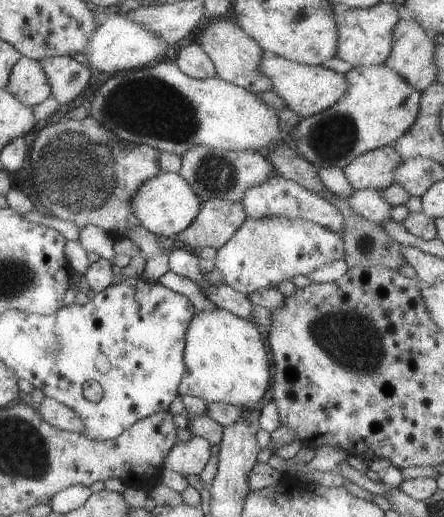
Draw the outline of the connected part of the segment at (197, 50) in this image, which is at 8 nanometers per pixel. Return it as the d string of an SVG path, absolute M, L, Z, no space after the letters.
M194 41L182 48L176 55L175 63L188 76L195 79L213 79L218 77L214 61L205 48Z

